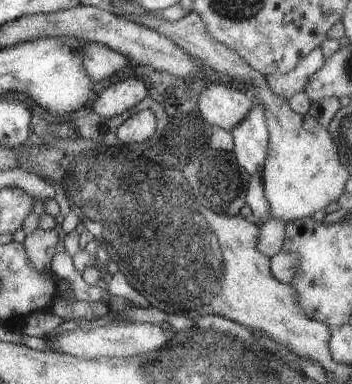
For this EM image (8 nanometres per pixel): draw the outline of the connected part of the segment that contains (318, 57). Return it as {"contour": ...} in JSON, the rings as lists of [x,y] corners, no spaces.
{"contour":[[[317,48],[310,55],[305,56],[305,59],[292,72],[268,75],[266,80],[269,89],[288,102],[294,95],[305,91],[310,77],[324,67],[326,59],[323,50]]]}

